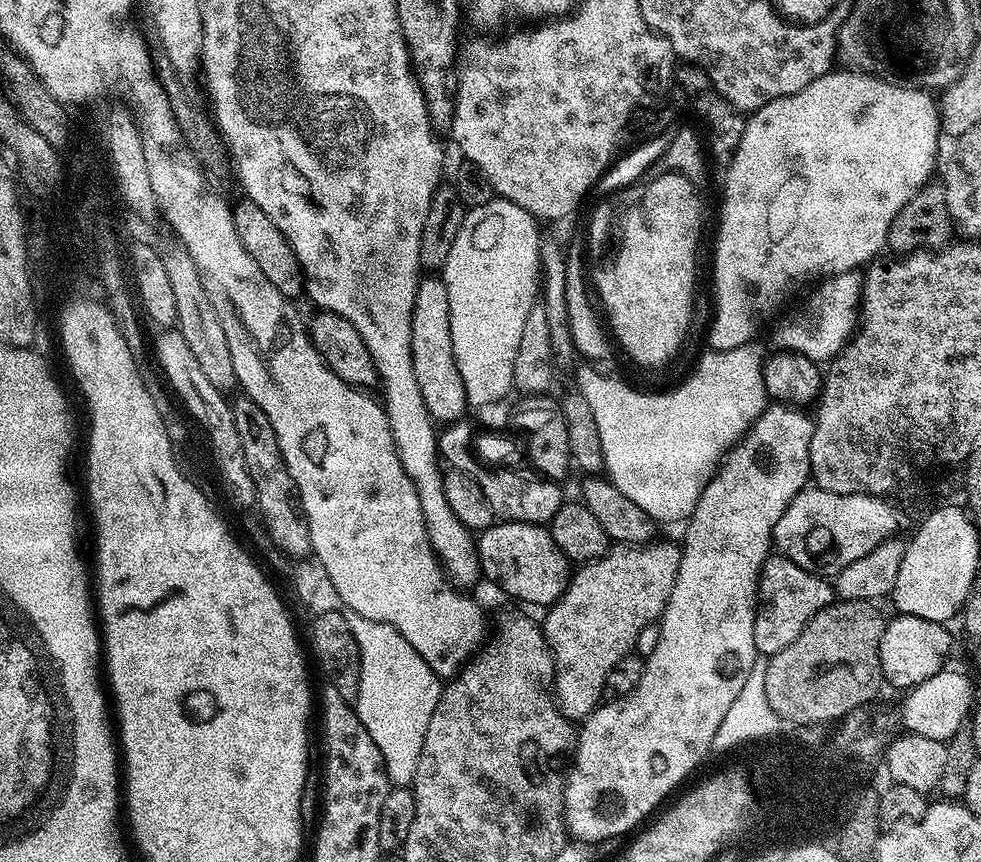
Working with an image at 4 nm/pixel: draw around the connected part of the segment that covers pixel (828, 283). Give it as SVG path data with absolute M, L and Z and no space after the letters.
M856 270L843 272L821 279L816 286L817 288L777 326L775 347L785 352L797 352L817 362L828 362L844 349L844 345L852 339L858 327L862 276Z

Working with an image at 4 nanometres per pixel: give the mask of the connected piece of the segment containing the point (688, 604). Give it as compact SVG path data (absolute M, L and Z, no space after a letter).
M796 406L765 407L764 413L740 437L739 442L729 448L728 455L724 457L720 467L717 468L712 479L708 481L708 485L702 490L686 524L688 529L684 532L684 548L682 544L682 551L678 556L676 581L672 589L668 591L668 604L662 609L662 615L658 620L660 626L658 646L654 646L652 653L645 659L644 673L638 686L634 686L634 690L612 698L616 700L610 701L609 704L601 703L593 712L588 713L587 718L579 725L574 759L571 761L570 771L567 773L564 785L564 826L569 837L585 842L584 840L608 840L611 836L620 836L623 832L628 831L631 833L637 826L643 825L665 803L663 800L707 758L708 751L714 748L718 726L722 726L722 718L726 718L726 710L730 710L730 706L734 706L734 698L738 698L738 694L742 694L742 686L746 686L746 678L750 678L750 670L754 670L754 666L758 662L758 653L754 646L754 622L758 607L760 570L764 567L764 560L770 555L770 549L774 544L772 531L778 518L782 518L786 506L790 506L793 498L805 488L810 480L808 443L812 437L814 420L811 415L803 416L800 412L803 411Z

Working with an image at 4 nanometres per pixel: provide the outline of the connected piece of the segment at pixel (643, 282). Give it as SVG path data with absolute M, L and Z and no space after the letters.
M667 172L661 176L653 175L652 191L648 192L648 196L644 197L644 203L640 204L640 208L636 212L632 212L632 220L628 221L628 233L625 233L627 239L624 244L623 255L620 261L611 271L605 272L602 276L600 289L603 293L598 297L599 303L604 303L604 312L607 327L610 329L611 335L614 337L615 343L624 347L624 352L632 360L637 360L640 364L652 368L655 364L664 364L676 351L680 348L680 343L684 340L684 335L688 332L688 323L692 320L692 295L696 292L696 247L700 244L700 227L704 224L704 216L700 213L700 196L697 185L691 184L684 176L679 176L677 172Z

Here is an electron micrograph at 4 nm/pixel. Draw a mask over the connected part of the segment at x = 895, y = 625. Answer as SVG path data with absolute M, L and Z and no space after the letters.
M903 614L889 619L884 625L882 642L880 643L880 665L885 681L896 688L911 690L916 685L926 682L926 678L934 678L945 667L944 659L952 648L952 636L939 620L927 620L917 616Z

